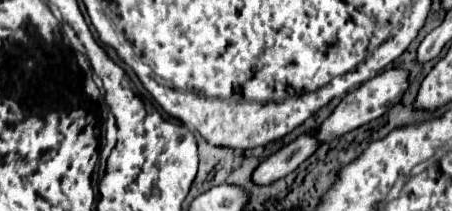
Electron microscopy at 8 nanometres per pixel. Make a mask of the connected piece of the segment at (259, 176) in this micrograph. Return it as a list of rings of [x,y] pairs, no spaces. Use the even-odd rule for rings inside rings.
[[[315,131],[301,135],[299,139],[281,147],[277,153],[273,153],[263,163],[259,163],[251,175],[251,181],[257,185],[269,185],[269,183],[289,175],[293,169],[297,169],[297,165],[301,165],[301,161],[305,161],[319,147],[315,143],[313,133]]]

